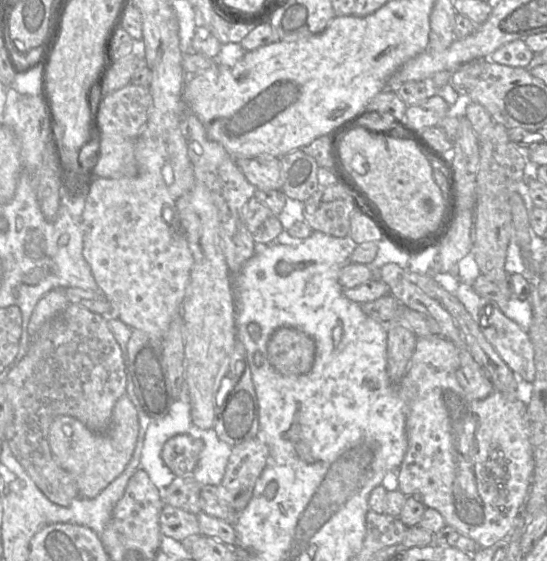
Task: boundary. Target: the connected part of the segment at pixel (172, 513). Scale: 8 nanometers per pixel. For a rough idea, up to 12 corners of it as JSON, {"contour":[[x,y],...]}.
{"contour":[[164,506],[162,536],[183,542],[201,535],[196,515]]}

